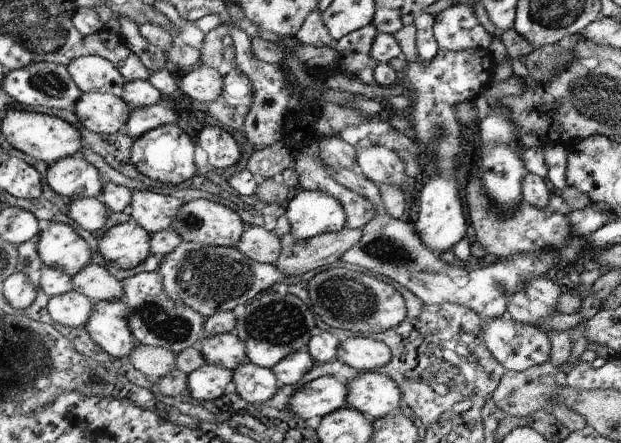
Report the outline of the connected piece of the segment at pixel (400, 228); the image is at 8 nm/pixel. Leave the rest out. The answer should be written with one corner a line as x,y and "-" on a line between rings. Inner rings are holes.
325,166
327,173
344,188
368,199
374,206
373,217
363,227
360,242
356,243
342,256
346,264
356,264
360,268
382,274
390,280
396,280
413,292
420,300
430,304
456,303
466,305
476,311
484,320
507,316
509,298
526,282
534,277
551,276
559,259
554,253
542,251
533,255
516,255
509,259
494,259
495,264
467,272
453,256
442,256
422,244
421,238
412,227
390,216
381,199
379,186
368,180
358,178
352,169
332,171

